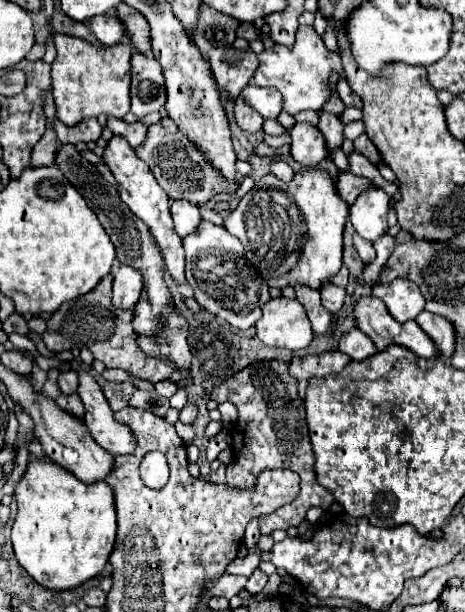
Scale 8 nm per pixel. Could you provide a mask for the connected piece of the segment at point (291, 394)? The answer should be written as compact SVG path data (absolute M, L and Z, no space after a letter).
M283 362L255 364L255 368L245 368L235 374L233 380L215 388L211 394L217 402L233 402L239 410L237 428L233 428L233 462L227 466L227 484L235 488L249 490L255 484L259 472L269 468L289 468L299 472L301 490L297 498L283 508L259 518L261 534L271 534L273 530L289 530L305 520L305 512L311 506L327 510L335 498L333 494L319 486L313 472L313 450L309 442L309 430L305 424L305 404L297 396L297 380L289 374L289 366Z

